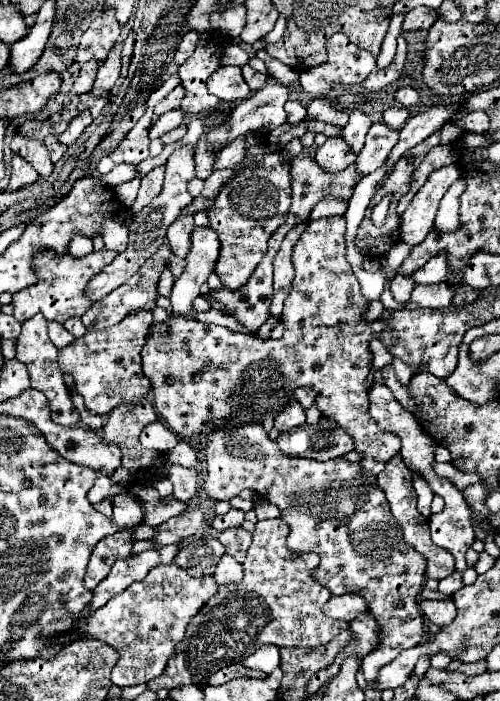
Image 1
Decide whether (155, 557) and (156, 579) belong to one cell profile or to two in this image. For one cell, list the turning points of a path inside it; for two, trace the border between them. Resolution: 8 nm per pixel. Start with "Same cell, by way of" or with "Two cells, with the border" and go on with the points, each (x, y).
Two cells, with the border (87, 613), (97, 611), (115, 594), (122, 593), (132, 583), (144, 579), (154, 567), (173, 562)

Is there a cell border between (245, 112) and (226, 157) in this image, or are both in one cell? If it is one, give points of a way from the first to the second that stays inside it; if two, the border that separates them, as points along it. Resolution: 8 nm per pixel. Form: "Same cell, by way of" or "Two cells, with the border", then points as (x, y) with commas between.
Two cells, with the border (217, 150), (230, 144), (239, 136), (244, 137)

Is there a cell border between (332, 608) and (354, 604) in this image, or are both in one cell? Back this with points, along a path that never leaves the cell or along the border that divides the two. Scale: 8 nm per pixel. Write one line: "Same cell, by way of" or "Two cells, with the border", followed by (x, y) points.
Same cell, by way of (343, 609)

